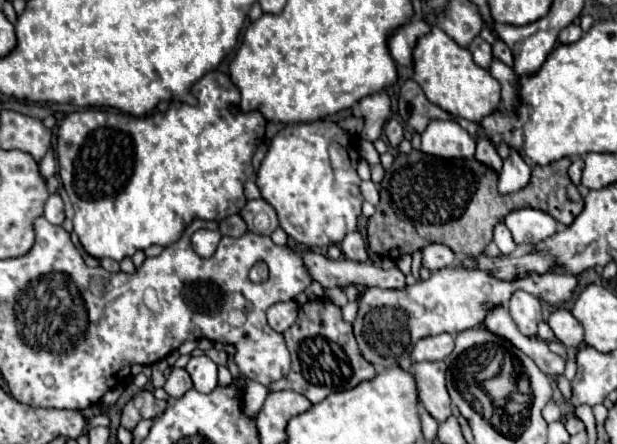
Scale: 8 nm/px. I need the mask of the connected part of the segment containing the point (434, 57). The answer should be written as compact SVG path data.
M431 24L431 30L417 40L417 46L413 50L413 70L413 80L423 88L425 96L453 116L479 122L501 104L499 82L485 68L473 62L473 56L467 48L459 46L435 24Z

